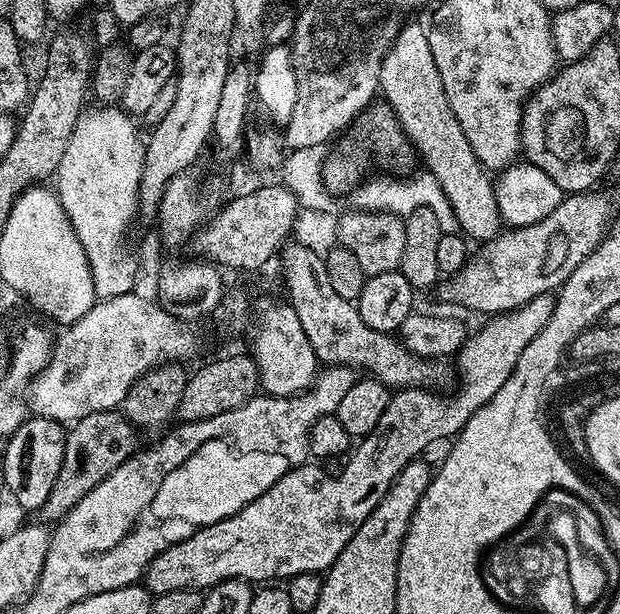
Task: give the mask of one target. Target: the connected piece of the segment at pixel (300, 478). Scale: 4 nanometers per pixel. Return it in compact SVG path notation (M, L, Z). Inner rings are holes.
M555 294L539 295L513 311L491 316L485 322L488 324L477 335L469 334L465 338L463 347L455 356L454 367L458 372L458 379L460 375L460 388L456 395L443 399L442 396L435 395L435 390L426 387L397 390L389 398L386 413L382 413L378 425L374 425L372 432L357 442L360 443L357 447L355 444L354 450L347 456L348 464L341 469L340 475L327 475L322 468L314 465L285 470L279 479L263 488L257 499L250 501L240 512L209 527L199 528L178 545L170 545L170 549L158 553L158 557L154 557L154 561L144 572L143 582L147 590L153 596L174 593L174 589L203 592L209 587L225 583L228 579L242 579L253 585L260 585L265 581L287 581L298 573L327 572L342 553L342 549L346 549L350 537L354 537L358 525L362 525L362 521L370 517L378 501L386 497L398 473L402 473L402 469L415 459L421 458L427 447L459 435L472 414L482 409L482 405L486 405L486 401L490 401L490 397L494 397L494 393L498 393L498 389L506 385L510 373L516 368L522 349L526 349L526 345L530 345L530 341L534 341L534 337L542 333L546 321L550 321L550 313L554 313L555 304Z

